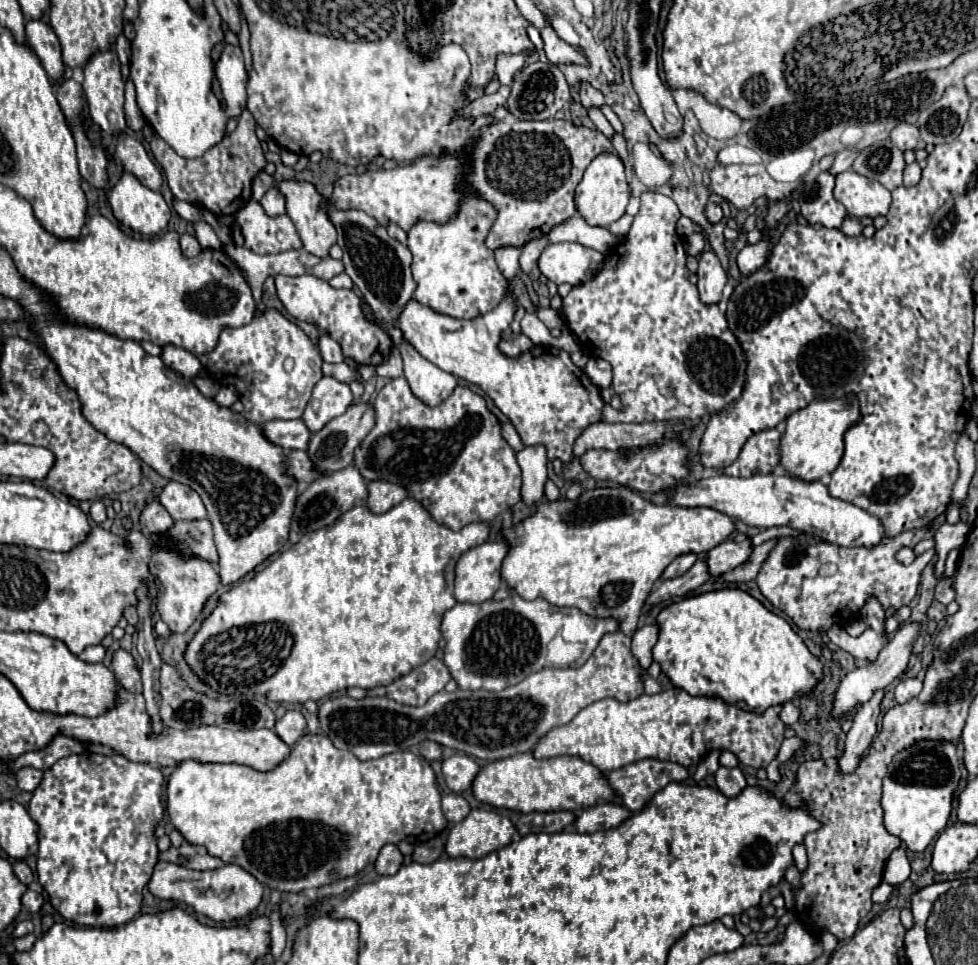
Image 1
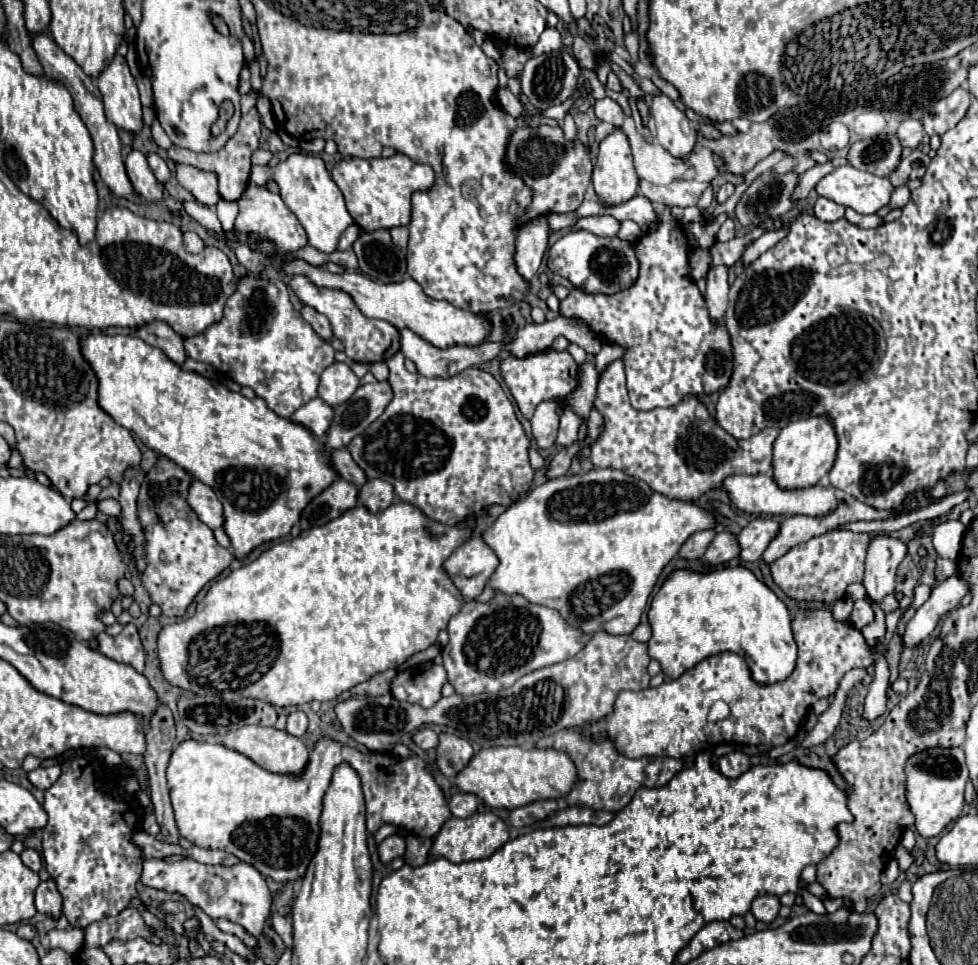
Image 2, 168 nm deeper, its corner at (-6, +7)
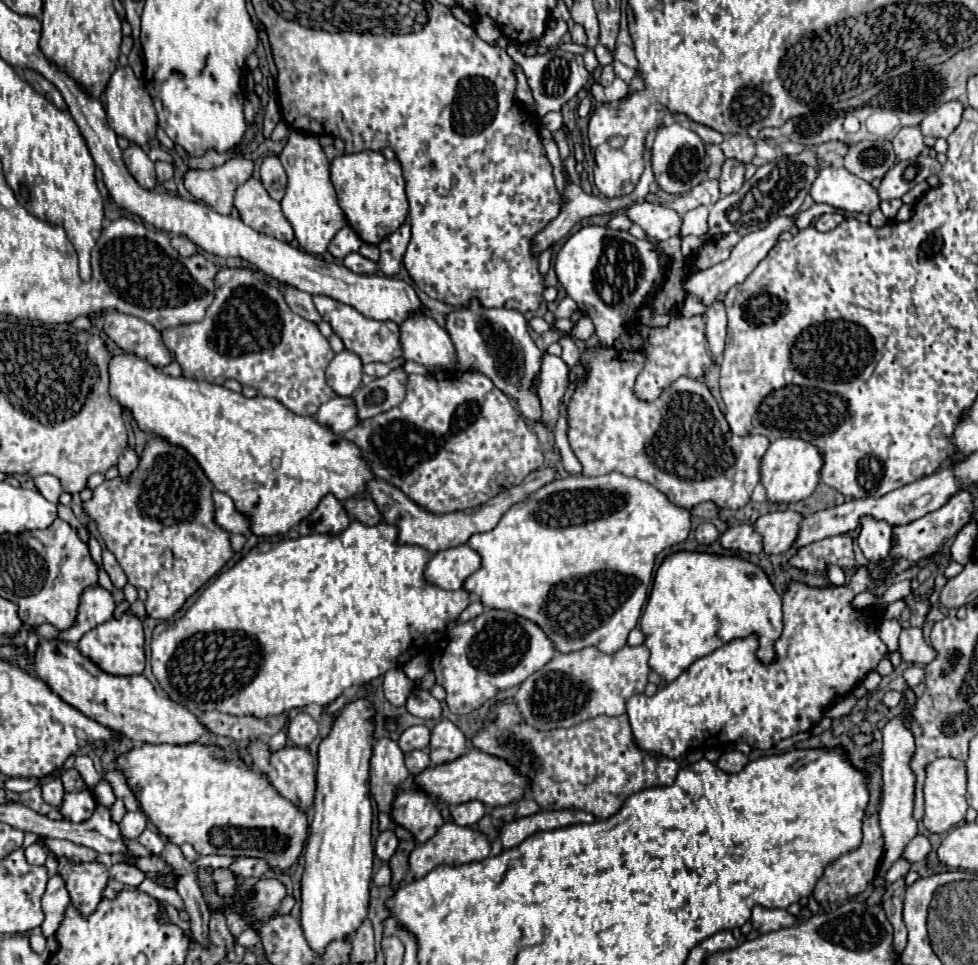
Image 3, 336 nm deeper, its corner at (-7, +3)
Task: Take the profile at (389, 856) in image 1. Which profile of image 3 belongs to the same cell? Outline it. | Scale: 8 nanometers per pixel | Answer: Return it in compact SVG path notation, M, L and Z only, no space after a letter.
M380 832L380 836L378 836L378 840L376 840L376 856L382 860L382 862L388 862L392 856L394 856L394 852L396 852L396 848L398 848L398 838L396 838L396 834L394 832Z

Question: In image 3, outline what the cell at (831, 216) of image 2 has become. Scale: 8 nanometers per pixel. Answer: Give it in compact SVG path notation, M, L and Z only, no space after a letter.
M832 212L832 214L822 214L814 226L820 230L820 232L828 232L832 228L836 228L840 222L844 220L844 212Z

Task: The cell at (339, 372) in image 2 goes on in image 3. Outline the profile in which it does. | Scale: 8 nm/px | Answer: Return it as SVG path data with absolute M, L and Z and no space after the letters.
M344 350L334 356L330 366L326 368L328 386L336 396L352 396L362 382L362 362L356 354Z

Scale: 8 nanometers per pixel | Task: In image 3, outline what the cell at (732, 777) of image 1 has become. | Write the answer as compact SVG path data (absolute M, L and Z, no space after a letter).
M732 750L732 752L724 752L716 764L726 774L736 774L736 772L740 772L748 764L748 756L738 752L738 750Z

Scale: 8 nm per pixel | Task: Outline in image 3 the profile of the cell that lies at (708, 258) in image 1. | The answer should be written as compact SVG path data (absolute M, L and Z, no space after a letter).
M714 300L708 306L706 312L706 338L710 344L710 352L720 360L724 352L724 340L726 340L726 308L720 300Z

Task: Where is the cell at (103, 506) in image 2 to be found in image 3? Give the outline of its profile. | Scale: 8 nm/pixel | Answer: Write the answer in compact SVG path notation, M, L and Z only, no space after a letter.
M154 438L148 442L138 468L130 476L130 482L122 482L120 478L104 480L104 484L94 488L92 500L84 502L84 512L98 524L108 550L124 568L128 582L148 592L146 612L150 618L172 618L184 606L184 602L214 574L218 574L234 554L230 548L230 534L214 524L212 490L214 486L186 450Z

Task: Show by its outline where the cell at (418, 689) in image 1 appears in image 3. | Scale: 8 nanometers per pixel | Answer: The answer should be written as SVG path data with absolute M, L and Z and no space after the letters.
M414 686L406 700L406 710L418 718L440 718L440 702L430 694L430 690Z

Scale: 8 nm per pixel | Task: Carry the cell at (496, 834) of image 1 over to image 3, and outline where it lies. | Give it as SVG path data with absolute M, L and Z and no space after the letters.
M446 822L426 844L416 846L410 854L410 874L408 878L420 878L426 876L430 870L434 870L440 864L468 864L468 862L478 862L490 856L490 842L486 834L480 830L468 828L468 826L458 826L454 822Z

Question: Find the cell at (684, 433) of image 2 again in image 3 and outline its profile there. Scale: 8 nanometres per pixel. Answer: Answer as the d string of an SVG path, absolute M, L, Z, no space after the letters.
M586 348L582 362L588 366L588 374L572 394L568 410L568 440L584 468L584 476L602 476L606 472L620 472L644 480L658 488L666 498L680 508L694 508L706 500L720 508L742 508L756 484L760 482L760 460L768 450L770 440L766 436L730 436L728 422L720 412L710 390L692 378L678 378L656 402L642 402L634 396L634 380L644 366L644 350L628 352L616 348Z

